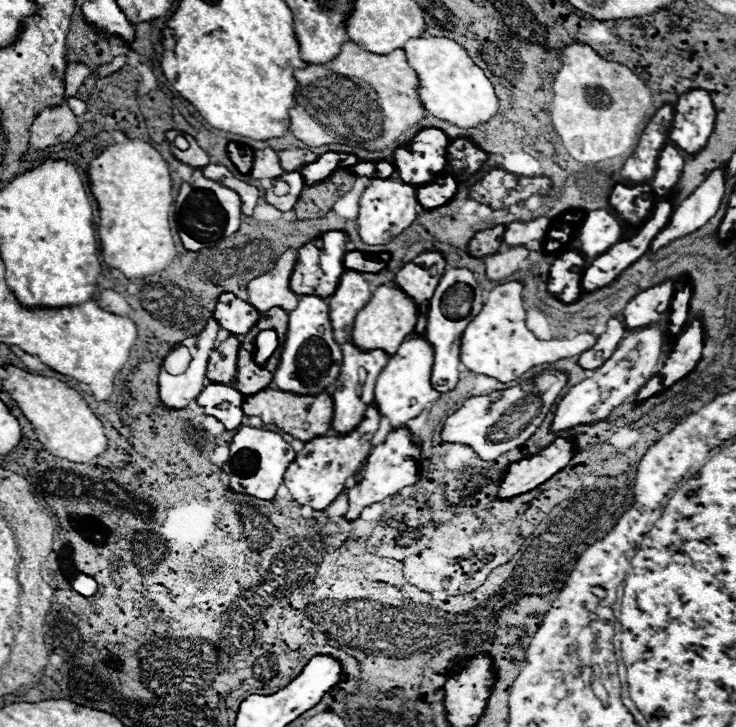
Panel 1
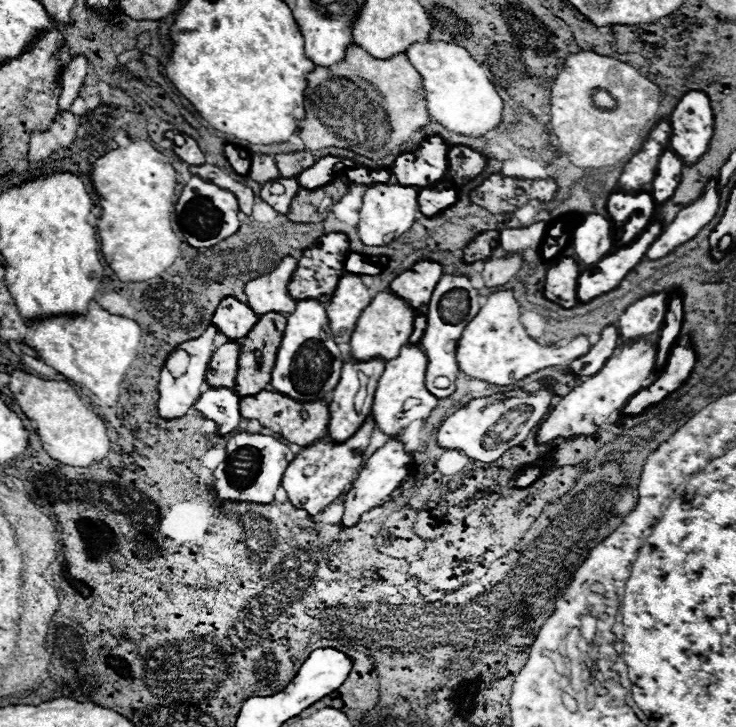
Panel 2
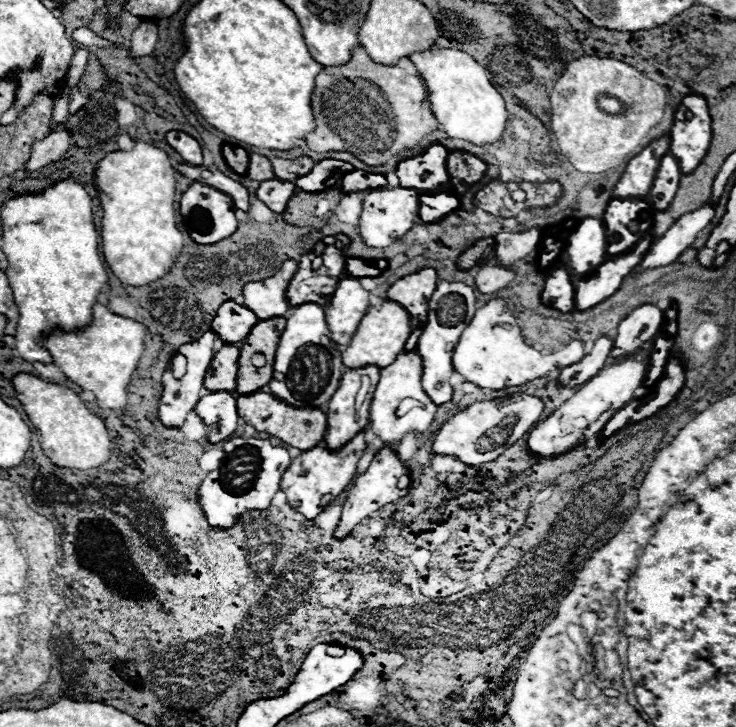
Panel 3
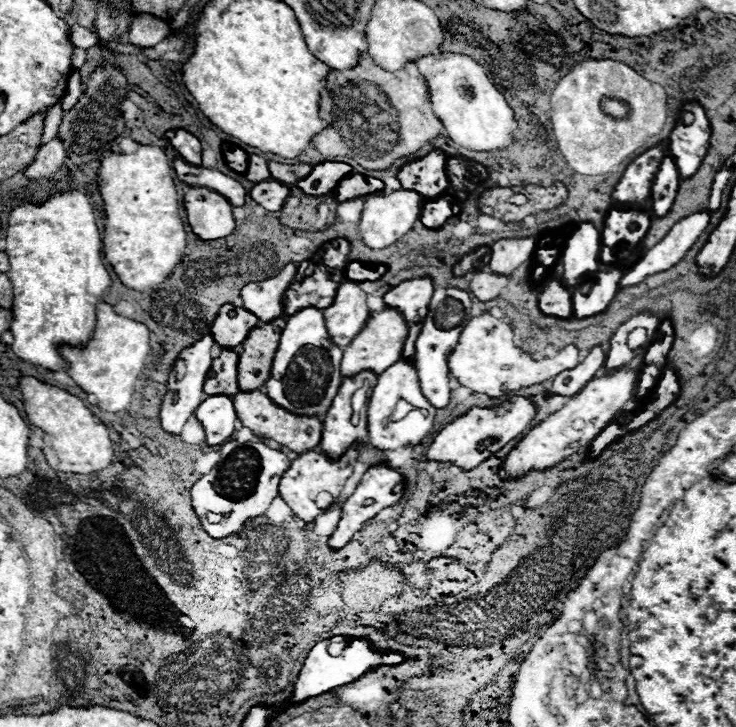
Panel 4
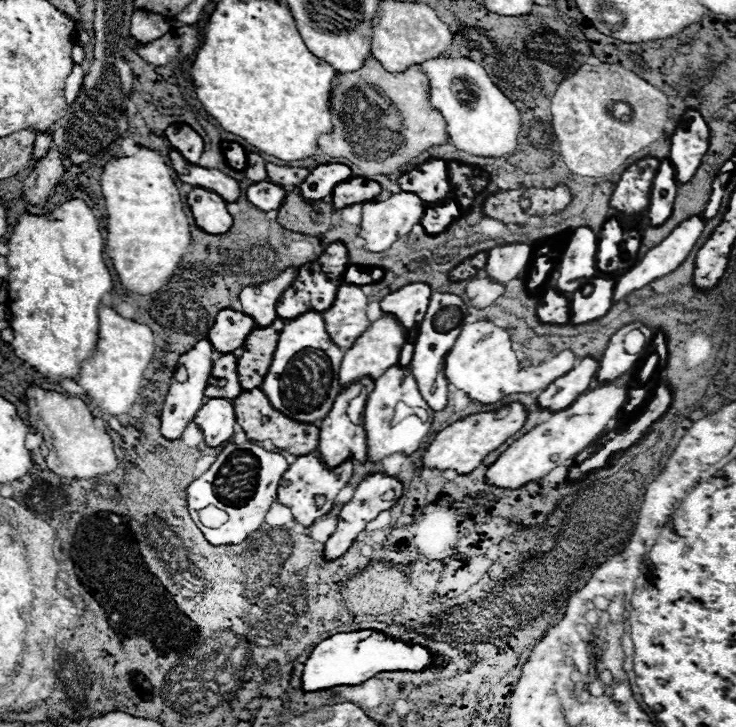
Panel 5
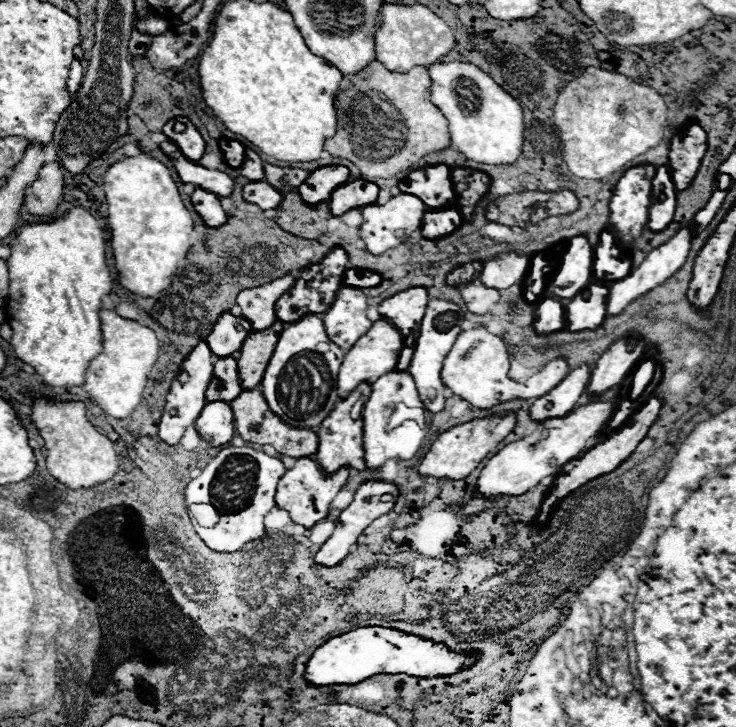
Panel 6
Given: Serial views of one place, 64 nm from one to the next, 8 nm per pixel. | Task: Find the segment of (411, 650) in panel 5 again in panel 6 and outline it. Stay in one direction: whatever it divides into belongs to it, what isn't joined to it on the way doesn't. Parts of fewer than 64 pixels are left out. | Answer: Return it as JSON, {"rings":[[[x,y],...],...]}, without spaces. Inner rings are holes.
{"rings":[[[366,626],[336,638],[330,638],[322,644],[306,666],[306,678],[312,684],[332,686],[332,684],[356,684],[376,674],[408,674],[416,678],[430,676],[450,676],[458,670],[472,666],[478,660],[478,652],[452,652],[442,642],[424,640],[416,634],[406,634],[394,628]]]}

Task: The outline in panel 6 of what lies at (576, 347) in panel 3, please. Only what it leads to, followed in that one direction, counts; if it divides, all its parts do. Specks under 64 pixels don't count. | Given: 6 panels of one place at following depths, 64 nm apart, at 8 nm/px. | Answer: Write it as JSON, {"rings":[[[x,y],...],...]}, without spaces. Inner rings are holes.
{"rings":[[[472,328],[472,330],[464,332],[464,334],[460,334],[456,338],[452,350],[444,358],[440,378],[442,378],[444,386],[452,390],[454,396],[460,396],[472,408],[488,410],[488,408],[492,408],[492,406],[496,406],[500,402],[510,402],[510,400],[516,400],[516,398],[520,398],[520,400],[540,398],[540,396],[548,394],[568,374],[568,366],[566,366],[566,362],[562,358],[548,362],[546,368],[538,370],[524,384],[512,382],[508,378],[508,368],[510,368],[510,360],[508,360],[506,344],[498,336],[488,334],[484,328]],[[466,352],[470,354],[468,358],[464,358]]]}

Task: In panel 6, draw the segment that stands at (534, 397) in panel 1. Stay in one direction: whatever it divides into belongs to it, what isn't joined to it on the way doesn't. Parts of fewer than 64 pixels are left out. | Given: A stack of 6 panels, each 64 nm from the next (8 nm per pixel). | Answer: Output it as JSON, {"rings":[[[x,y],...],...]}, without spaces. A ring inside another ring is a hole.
{"rings":[[[506,414],[504,418],[494,422],[494,416],[490,418],[478,418],[460,426],[454,426],[446,432],[442,432],[434,444],[430,446],[430,450],[426,452],[426,456],[422,458],[418,472],[422,476],[432,476],[432,478],[446,478],[446,480],[462,480],[466,478],[488,454],[490,450],[494,450],[516,426],[516,418],[514,414]]]}

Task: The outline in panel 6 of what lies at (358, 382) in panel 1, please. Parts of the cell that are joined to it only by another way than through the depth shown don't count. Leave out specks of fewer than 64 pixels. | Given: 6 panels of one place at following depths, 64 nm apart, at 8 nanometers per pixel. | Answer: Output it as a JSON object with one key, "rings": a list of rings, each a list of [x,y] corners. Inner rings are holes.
{"rings":[[[360,384],[356,390],[350,392],[348,398],[340,400],[336,404],[336,408],[330,412],[330,416],[324,420],[324,424],[318,430],[318,452],[314,454],[316,464],[326,472],[326,474],[334,474],[340,468],[356,468],[356,470],[364,470],[364,446],[362,446],[362,418],[352,418],[350,410],[352,406],[362,398],[362,396],[370,396],[370,386],[368,384]]]}

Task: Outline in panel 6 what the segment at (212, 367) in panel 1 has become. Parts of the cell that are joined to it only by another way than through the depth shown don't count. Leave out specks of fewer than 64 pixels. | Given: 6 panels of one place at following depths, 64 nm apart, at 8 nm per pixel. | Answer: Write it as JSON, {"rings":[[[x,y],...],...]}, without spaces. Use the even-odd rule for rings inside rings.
{"rings":[[[232,356],[218,358],[214,362],[214,376],[206,390],[206,400],[208,402],[218,402],[218,400],[230,402],[240,392],[242,392],[242,386],[240,386],[240,378],[238,378],[236,360]]]}

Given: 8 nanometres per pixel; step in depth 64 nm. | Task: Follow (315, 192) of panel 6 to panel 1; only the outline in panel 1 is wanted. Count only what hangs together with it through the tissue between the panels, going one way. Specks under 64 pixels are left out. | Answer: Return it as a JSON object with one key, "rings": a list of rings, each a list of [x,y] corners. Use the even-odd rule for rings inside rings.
{"rings":[[[326,152],[316,162],[304,166],[300,172],[302,172],[302,178],[304,178],[306,186],[312,186],[312,184],[316,184],[316,182],[326,180],[328,176],[332,176],[332,172],[336,172],[338,168],[350,168],[354,164],[358,164],[358,158],[352,156],[352,154]]]}

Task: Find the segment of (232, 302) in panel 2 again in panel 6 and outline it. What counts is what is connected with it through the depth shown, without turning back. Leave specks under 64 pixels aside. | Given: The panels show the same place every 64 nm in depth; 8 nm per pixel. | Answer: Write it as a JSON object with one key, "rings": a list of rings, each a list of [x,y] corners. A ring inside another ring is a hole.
{"rings":[[[224,312],[216,322],[216,328],[210,332],[206,344],[216,356],[226,358],[242,348],[248,332],[252,332],[252,324],[246,318]]]}

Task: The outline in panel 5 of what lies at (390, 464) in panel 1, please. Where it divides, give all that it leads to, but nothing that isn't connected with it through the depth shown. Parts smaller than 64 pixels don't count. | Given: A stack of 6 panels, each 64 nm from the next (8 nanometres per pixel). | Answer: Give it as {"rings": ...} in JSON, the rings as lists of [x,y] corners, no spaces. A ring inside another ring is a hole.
{"rings":[[[370,474],[370,476],[366,476],[366,478],[358,484],[358,488],[356,488],[352,500],[340,510],[336,530],[334,530],[334,534],[332,534],[332,536],[326,540],[326,544],[324,544],[324,558],[326,558],[326,560],[336,560],[336,558],[340,558],[340,556],[354,544],[356,536],[364,530],[364,526],[366,526],[370,520],[374,520],[380,512],[390,510],[390,508],[396,504],[396,500],[402,496],[402,490],[404,490],[402,484],[400,484],[396,478],[392,478],[392,476],[386,476],[386,474]],[[388,490],[394,490],[394,494],[396,494],[394,500],[382,500],[382,496],[384,496]]]}

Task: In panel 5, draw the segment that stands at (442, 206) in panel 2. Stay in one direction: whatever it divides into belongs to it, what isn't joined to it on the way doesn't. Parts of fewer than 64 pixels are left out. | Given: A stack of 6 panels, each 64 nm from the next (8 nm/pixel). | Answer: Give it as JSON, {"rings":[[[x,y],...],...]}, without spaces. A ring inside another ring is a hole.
{"rings":[[[446,200],[438,206],[426,208],[426,212],[422,216],[422,226],[430,236],[440,234],[440,232],[446,230],[446,228],[440,228],[440,224],[444,224],[444,212],[452,212],[452,216],[460,216],[460,208],[452,200]]]}

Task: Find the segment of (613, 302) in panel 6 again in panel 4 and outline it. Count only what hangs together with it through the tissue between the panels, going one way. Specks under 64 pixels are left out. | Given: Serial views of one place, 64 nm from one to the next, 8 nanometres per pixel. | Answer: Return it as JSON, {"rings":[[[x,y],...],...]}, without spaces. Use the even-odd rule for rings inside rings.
{"rings":[[[696,212],[680,222],[674,224],[672,232],[660,240],[654,248],[650,248],[620,280],[620,288],[634,286],[644,282],[652,274],[660,274],[676,266],[686,252],[692,248],[692,244],[700,238],[700,234],[706,230],[710,224],[710,214],[708,212]]]}

